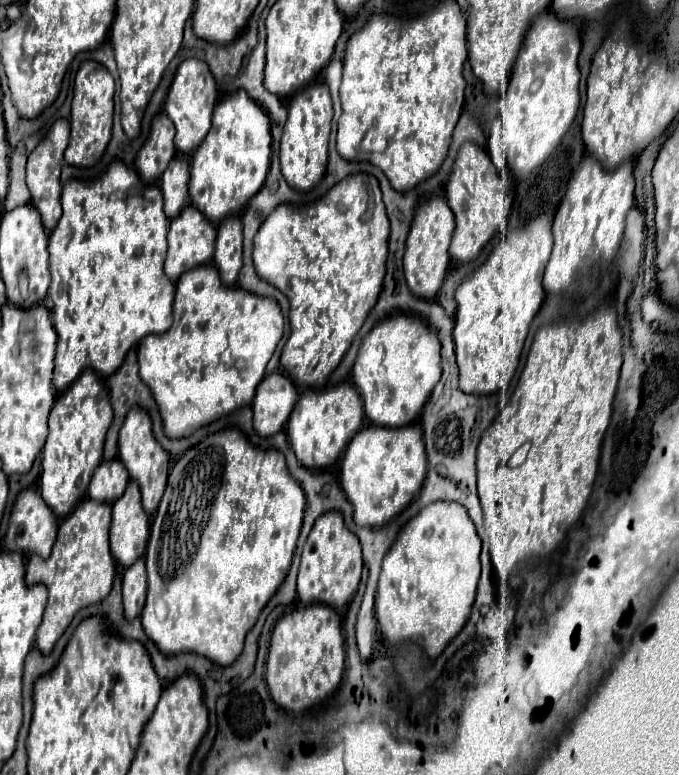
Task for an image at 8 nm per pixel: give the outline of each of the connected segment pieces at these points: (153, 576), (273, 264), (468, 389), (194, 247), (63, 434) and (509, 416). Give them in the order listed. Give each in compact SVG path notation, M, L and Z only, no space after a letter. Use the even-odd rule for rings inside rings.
M228 428L224 432L216 432L216 434L208 436L198 446L190 448L180 460L176 460L172 466L172 472L168 476L168 488L164 492L164 500L160 502L156 516L152 518L150 540L148 540L146 556L144 556L146 570L148 570L148 598L146 598L146 606L142 610L142 626L144 626L144 632L148 634L148 638L152 638L152 642L158 646L158 650L166 656L174 656L180 652L194 652L198 656L210 658L212 662L216 662L220 666L232 664L240 656L240 652L244 648L244 638L256 624L262 608L268 604L268 600L280 588L280 584L284 582L284 578L290 570L294 548L296 548L298 534L302 528L304 508L306 508L304 492L302 492L300 484L296 484L296 480L290 476L284 456L280 452L276 452L274 448L260 450L260 448L252 446L238 428Z
M370 174L344 178L316 206L310 206L304 212L306 214L302 214L300 208L294 210L286 204L276 208L276 212L264 220L260 232L256 234L254 268L264 282L284 292L290 300L290 336L282 348L280 366L296 384L322 388L334 368L342 362L354 336L380 296L386 274L390 228L378 180Z
M540 214L530 224L512 230L492 252L492 256L456 290L456 362L458 388L466 394L486 396L506 392L520 362L520 352L528 336L532 318L542 306L542 276L552 252L552 216Z
M186 206L176 220L170 222L168 230L168 252L166 252L166 262L164 262L164 274L176 282L184 272L198 268L202 264L208 264L212 260L214 252L214 242L216 242L216 228L196 210L194 206Z
M84 372L66 392L58 394L50 412L50 434L42 452L44 460L38 484L40 496L58 520L64 520L86 496L90 478L102 462L102 448L110 424L112 406L108 402L108 392L94 372Z
M602 306L598 314L582 322L552 322L536 332L518 386L496 422L482 434L476 460L478 498L484 512L484 526L492 538L492 562L502 582L522 564L548 556L584 512L598 474L600 446L610 424L620 366L622 332L612 306ZM516 442L532 442L532 448L520 468L510 468L508 460L516 450Z

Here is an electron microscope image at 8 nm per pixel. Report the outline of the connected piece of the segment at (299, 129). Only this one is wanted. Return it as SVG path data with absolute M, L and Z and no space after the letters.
M312 84L292 98L280 144L282 176L286 178L290 188L298 192L308 192L322 180L328 162L328 136L332 130L332 114L332 98L326 84Z

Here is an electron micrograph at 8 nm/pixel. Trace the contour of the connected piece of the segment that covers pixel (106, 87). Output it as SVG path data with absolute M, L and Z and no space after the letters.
M86 60L80 64L74 84L74 100L72 100L72 132L70 144L66 148L64 160L70 166L90 168L100 162L110 136L112 136L112 114L114 114L114 78L112 74L98 62Z

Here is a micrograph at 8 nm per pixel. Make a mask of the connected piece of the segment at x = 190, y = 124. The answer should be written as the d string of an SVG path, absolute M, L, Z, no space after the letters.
M196 58L184 60L176 70L174 82L168 90L168 98L164 104L164 112L176 126L174 144L180 152L190 154L200 146L200 142L208 134L208 128L212 126L212 112L214 112L216 102L218 102L218 86L216 86L216 80L214 80L208 64L202 60L196 60Z

